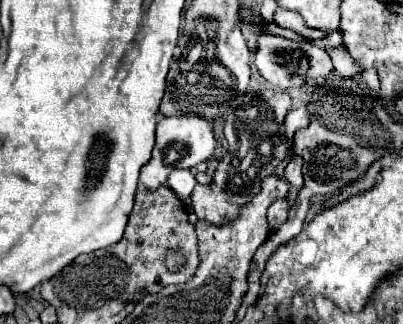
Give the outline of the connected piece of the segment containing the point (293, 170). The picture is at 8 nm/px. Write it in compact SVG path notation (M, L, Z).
M292 155L292 159L288 161L284 173L286 173L286 179L288 179L290 185L294 185L296 189L302 187L304 179L302 179L302 159L300 159L300 155Z

